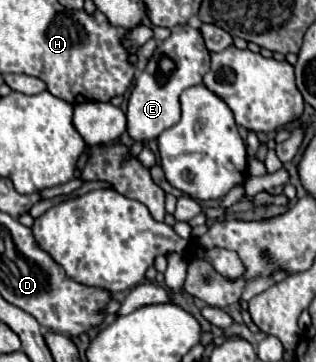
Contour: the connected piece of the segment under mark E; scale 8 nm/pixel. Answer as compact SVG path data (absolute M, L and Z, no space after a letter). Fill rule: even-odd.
M181 24L171 32L167 40L163 40L147 68L137 76L135 86L131 90L131 98L127 102L127 132L133 140L145 142L157 138L163 130L173 126L179 120L179 96L183 90L197 86L203 82L203 76L209 72L211 56L203 44L203 36L199 28L191 24ZM167 66L171 70L167 70Z

